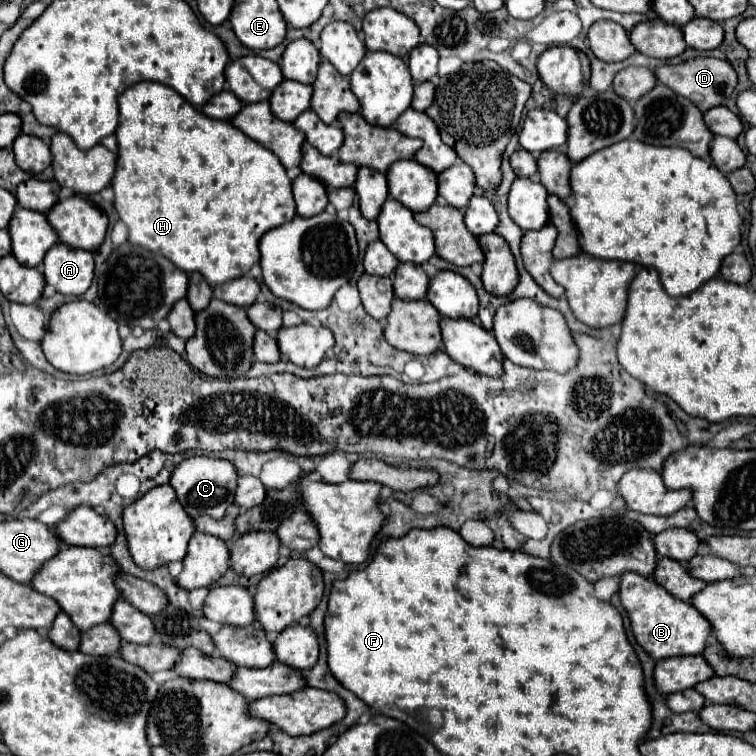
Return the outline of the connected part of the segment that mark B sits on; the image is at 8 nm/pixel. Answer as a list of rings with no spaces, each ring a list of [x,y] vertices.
[[[625,572],[621,576],[619,596],[621,604],[629,614],[637,642],[655,660],[683,654],[701,654],[705,650],[707,638],[711,634],[711,622],[703,614],[699,614],[693,604],[687,604],[667,594],[667,590],[663,590],[657,582],[653,582],[653,578],[643,578],[641,574],[635,572]]]

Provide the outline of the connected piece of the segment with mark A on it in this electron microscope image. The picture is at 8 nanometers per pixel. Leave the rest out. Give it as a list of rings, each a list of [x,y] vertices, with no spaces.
[[[57,242],[57,246],[45,254],[43,274],[45,282],[59,294],[81,296],[93,280],[93,254]]]

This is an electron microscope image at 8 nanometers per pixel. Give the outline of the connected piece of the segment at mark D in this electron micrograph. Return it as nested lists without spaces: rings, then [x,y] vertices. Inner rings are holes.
[[[693,58],[683,64],[665,64],[655,68],[655,76],[661,84],[675,90],[675,94],[689,98],[695,106],[719,106],[735,90],[737,74],[729,62],[717,58]]]

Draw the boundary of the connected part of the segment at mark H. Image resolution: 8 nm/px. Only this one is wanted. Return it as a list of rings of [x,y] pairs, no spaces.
[[[139,82],[139,84],[127,88],[119,96],[119,126],[115,130],[115,136],[117,136],[119,152],[117,152],[117,168],[115,168],[111,188],[115,190],[115,200],[113,200],[115,210],[117,210],[119,218],[125,222],[125,226],[129,228],[127,240],[135,246],[143,246],[151,252],[163,254],[167,260],[171,260],[175,266],[179,266],[179,270],[183,270],[187,274],[201,272],[203,278],[207,278],[207,282],[211,286],[217,286],[217,284],[223,284],[227,280],[245,276],[249,272],[249,268],[259,262],[259,248],[257,248],[259,238],[267,230],[271,230],[275,226],[281,226],[281,224],[289,222],[295,216],[295,200],[293,200],[293,194],[291,194],[291,180],[287,178],[285,168],[279,162],[279,158],[271,150],[263,148],[259,142],[247,138],[241,130],[231,126],[227,120],[217,120],[215,122],[215,120],[207,118],[203,112],[199,112],[191,104],[187,104],[169,86],[163,86],[159,82]]]

